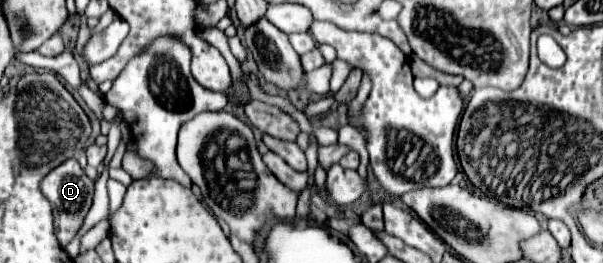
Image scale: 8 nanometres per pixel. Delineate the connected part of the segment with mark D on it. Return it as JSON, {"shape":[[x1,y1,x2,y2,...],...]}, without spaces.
{"shape":[[76,159,64,161,62,165,58,165,56,169,52,169,40,183,40,189,44,193,44,197,50,201,52,211,54,211,54,231,56,231,56,239,60,243,60,247,66,247,76,233,80,231,84,217,90,211,92,205,92,193,94,193,94,181,88,179,88,175,84,173,84,169,78,165]]}

